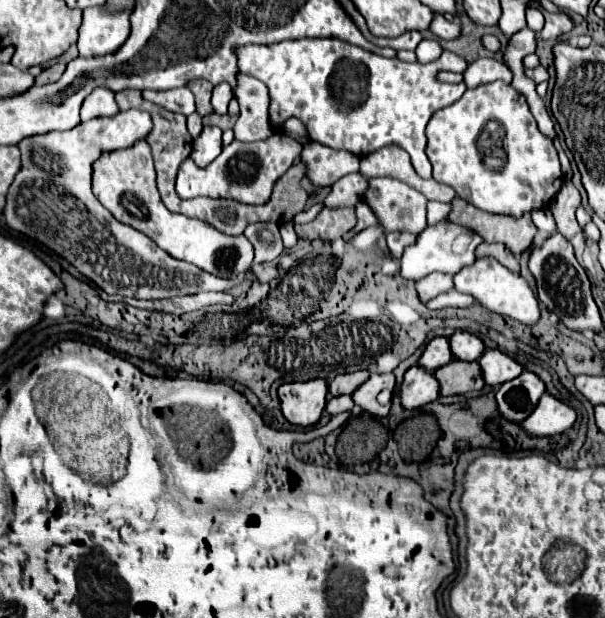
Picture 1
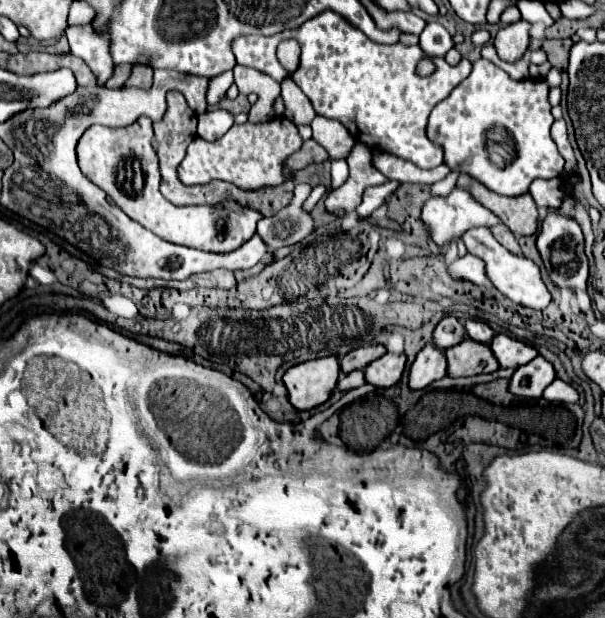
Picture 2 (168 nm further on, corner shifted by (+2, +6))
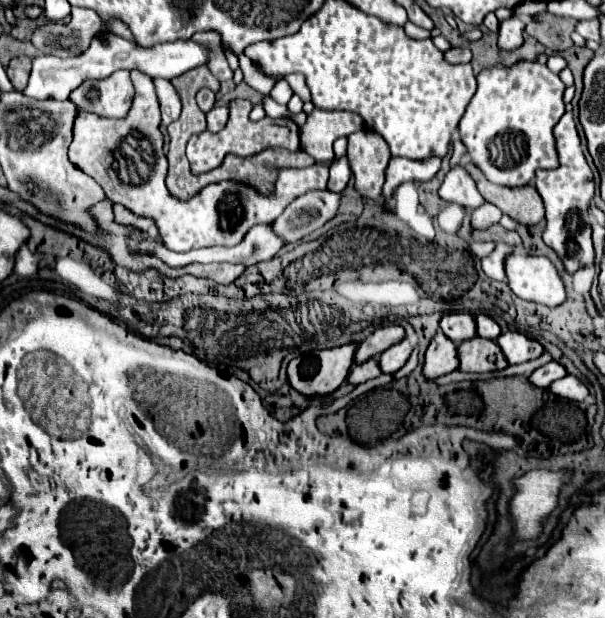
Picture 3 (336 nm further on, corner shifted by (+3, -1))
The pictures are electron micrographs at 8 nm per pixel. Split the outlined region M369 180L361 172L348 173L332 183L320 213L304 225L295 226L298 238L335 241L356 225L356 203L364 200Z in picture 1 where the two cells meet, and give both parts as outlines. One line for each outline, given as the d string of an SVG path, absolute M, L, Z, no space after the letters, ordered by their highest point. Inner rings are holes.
M361 172L348 173L332 183L330 193L325 197L324 207L356 207L357 202L364 200L369 187L369 180Z
M323 207L318 215L304 225L295 226L298 238L309 242L314 239L335 241L351 231L356 225L356 207L329 208Z

